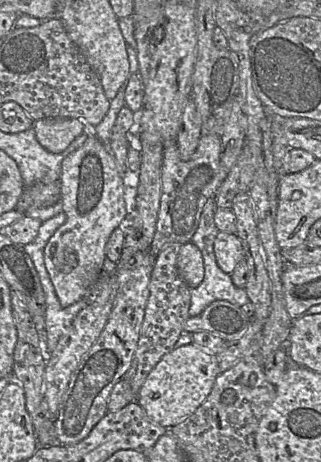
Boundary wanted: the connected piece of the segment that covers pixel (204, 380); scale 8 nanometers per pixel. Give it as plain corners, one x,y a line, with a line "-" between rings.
194,342
163,356
143,384
137,403
159,426
172,428
192,415
207,399
220,371
218,356

